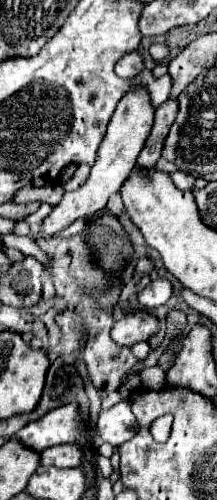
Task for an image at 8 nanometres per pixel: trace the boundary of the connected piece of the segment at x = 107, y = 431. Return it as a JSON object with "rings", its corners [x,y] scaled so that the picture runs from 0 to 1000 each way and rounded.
{"rings":[[[548,804],[502,820],[465,820],[447,836],[447,868],[475,884],[502,884],[512,892],[558,892],[613,868],[631,868],[641,848],[631,836],[604,824],[594,804]]]}

